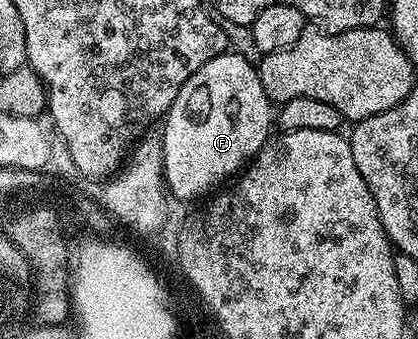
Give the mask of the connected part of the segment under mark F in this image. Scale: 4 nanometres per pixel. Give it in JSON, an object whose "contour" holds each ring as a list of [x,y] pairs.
{"contour":[[[227,51],[221,53],[219,57],[213,57],[211,61],[204,63],[204,67],[197,69],[197,71],[194,72],[193,75],[191,75],[180,87],[180,91],[176,95],[176,99],[172,103],[172,107],[164,115],[164,122],[166,121],[166,126],[161,126],[160,129],[162,135],[162,154],[164,155],[164,171],[162,172],[162,175],[164,178],[164,185],[168,190],[169,196],[174,199],[175,197],[179,197],[182,201],[190,201],[193,197],[203,196],[202,198],[205,198],[211,191],[217,190],[223,183],[229,182],[231,178],[233,178],[235,174],[237,174],[239,170],[247,164],[247,162],[253,159],[253,157],[255,157],[257,153],[266,146],[267,141],[270,140],[272,136],[272,130],[270,130],[270,125],[272,129],[272,109],[270,113],[270,108],[272,108],[270,96],[266,94],[264,87],[260,83],[260,75],[258,74],[258,70],[253,60],[250,62],[248,58],[241,57],[238,53]]]}

